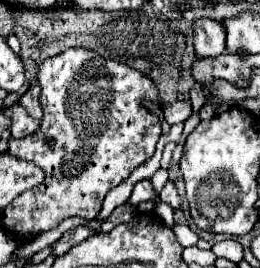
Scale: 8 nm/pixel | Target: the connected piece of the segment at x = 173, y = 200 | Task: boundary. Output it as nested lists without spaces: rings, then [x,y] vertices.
[[[167,181],[167,185],[163,187],[163,191],[161,191],[161,201],[169,203],[173,209],[179,207],[181,199],[179,199],[179,193],[177,193],[177,189],[175,189],[175,185],[173,185],[171,181]]]

